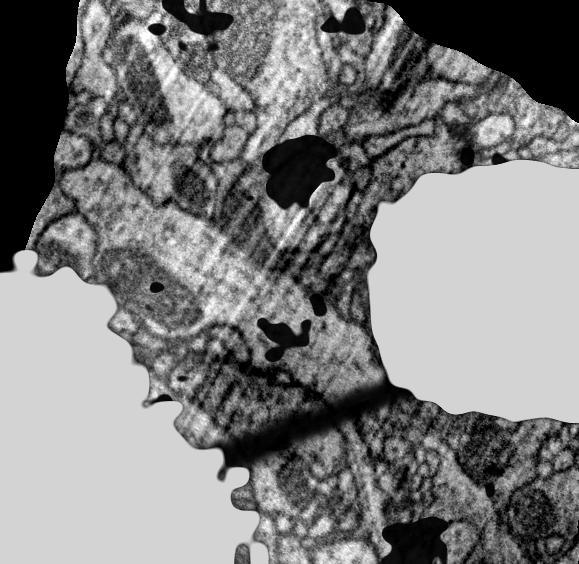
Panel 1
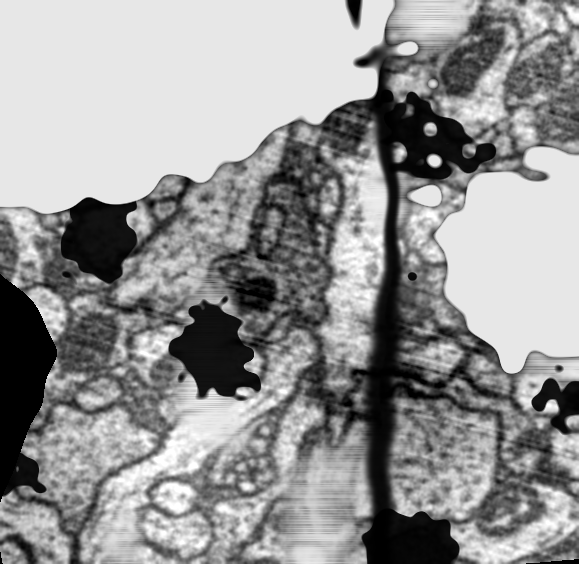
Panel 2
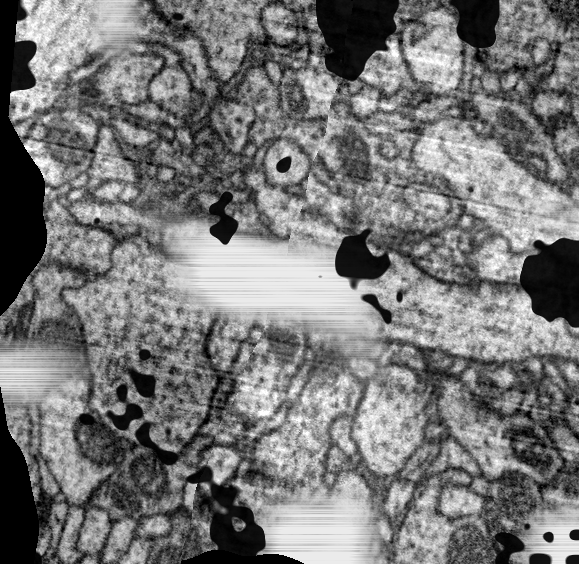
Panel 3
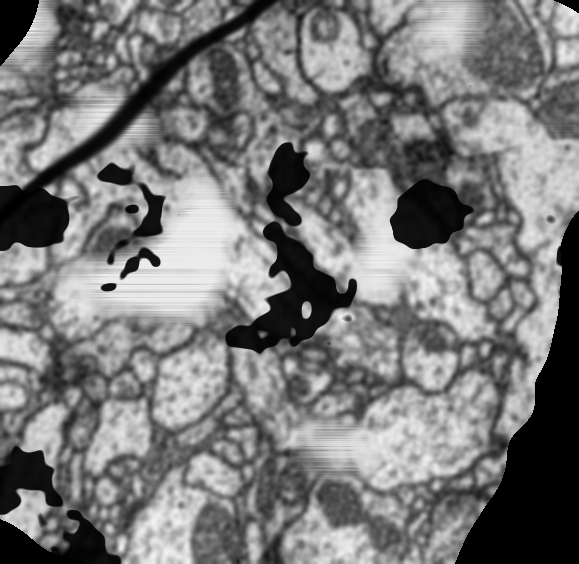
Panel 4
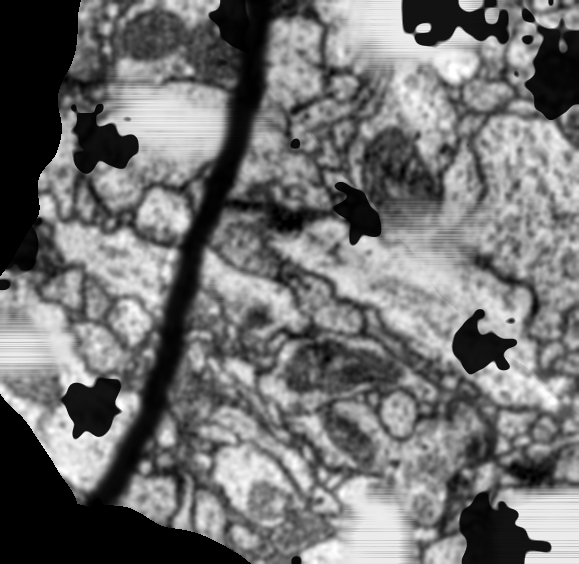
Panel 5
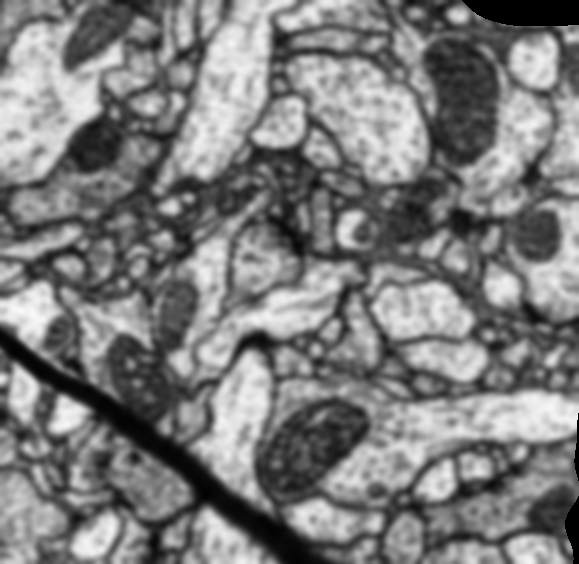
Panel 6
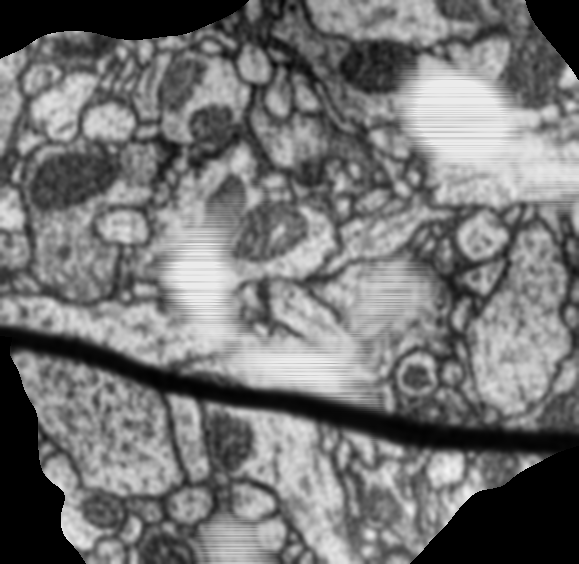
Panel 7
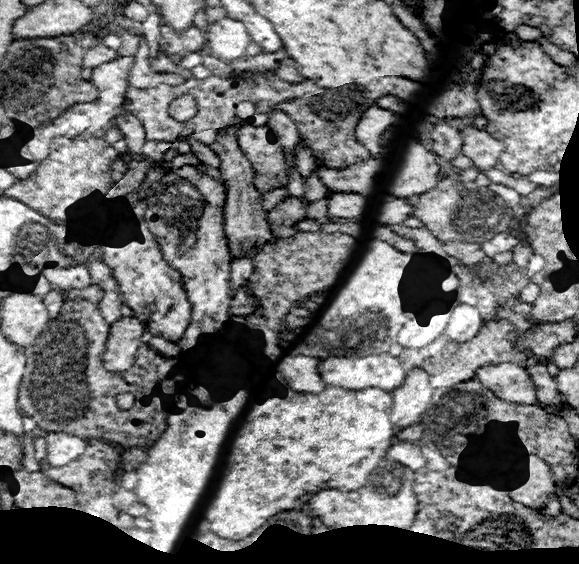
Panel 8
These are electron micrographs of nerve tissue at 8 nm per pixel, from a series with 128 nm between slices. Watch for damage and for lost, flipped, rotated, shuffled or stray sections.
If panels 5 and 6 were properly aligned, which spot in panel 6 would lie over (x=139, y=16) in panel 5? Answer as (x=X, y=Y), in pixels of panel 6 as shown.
(x=477, y=51)

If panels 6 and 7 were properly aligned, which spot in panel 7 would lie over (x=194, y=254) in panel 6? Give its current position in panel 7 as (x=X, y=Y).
(x=340, y=219)

